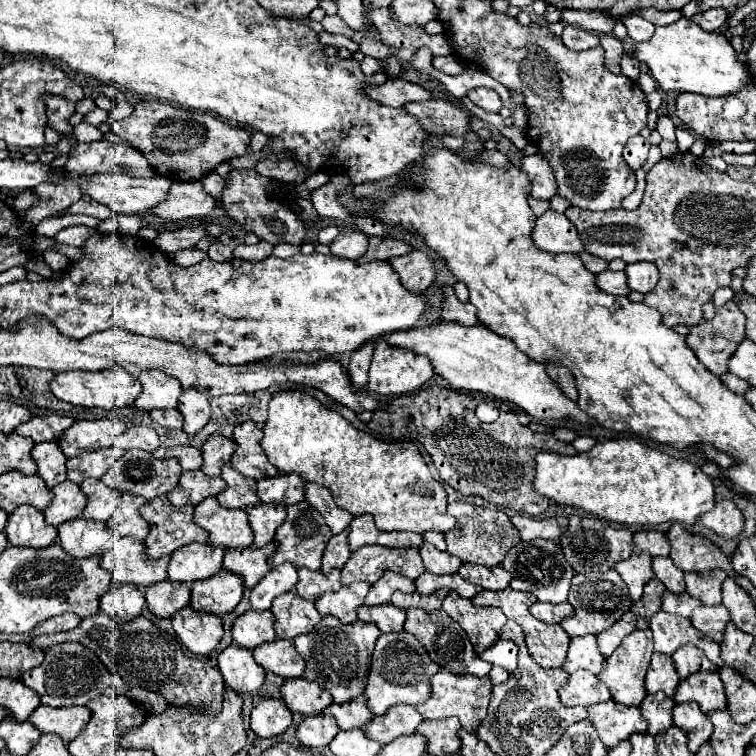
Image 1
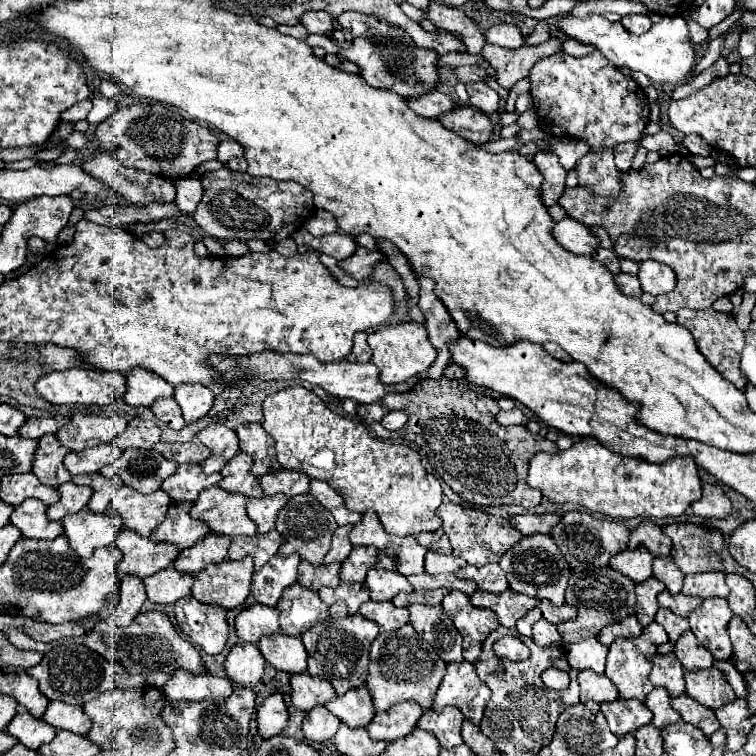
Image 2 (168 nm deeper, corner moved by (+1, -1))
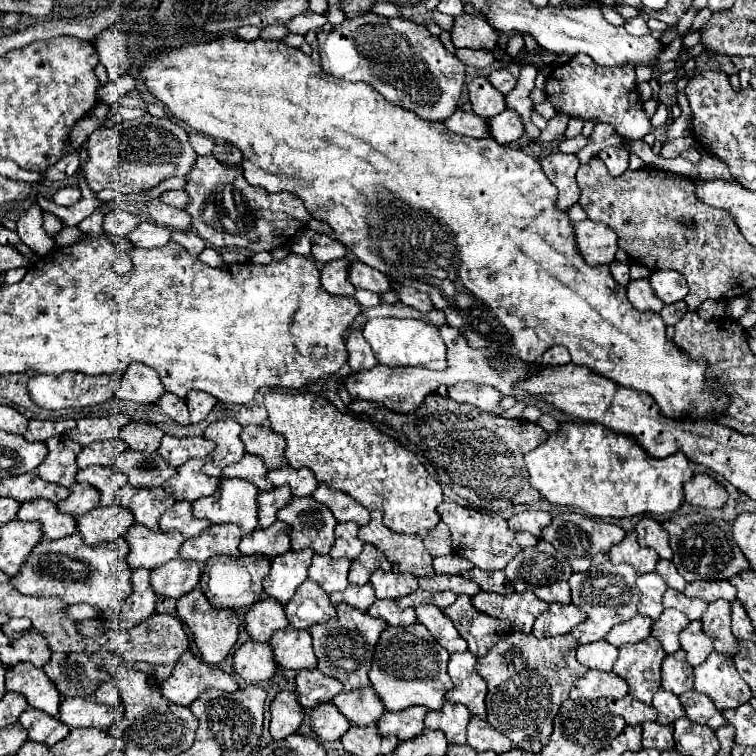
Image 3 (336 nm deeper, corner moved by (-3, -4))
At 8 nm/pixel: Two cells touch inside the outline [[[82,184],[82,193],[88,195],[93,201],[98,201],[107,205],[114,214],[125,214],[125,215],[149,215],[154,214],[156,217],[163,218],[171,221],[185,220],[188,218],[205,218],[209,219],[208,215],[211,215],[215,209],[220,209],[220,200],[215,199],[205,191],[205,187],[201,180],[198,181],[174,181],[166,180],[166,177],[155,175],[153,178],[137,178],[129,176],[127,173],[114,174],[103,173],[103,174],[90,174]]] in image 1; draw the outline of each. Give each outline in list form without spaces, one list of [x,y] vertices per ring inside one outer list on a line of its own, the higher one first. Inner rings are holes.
[[[127,173],[114,174],[90,174],[82,184],[82,193],[88,195],[93,201],[98,201],[107,205],[114,214],[125,215],[149,215],[154,206],[169,198],[173,182],[166,180],[166,177],[155,175],[153,178],[137,178],[129,176]]]
[[[201,180],[174,181],[169,198],[154,206],[152,214],[156,217],[171,221],[185,220],[188,218],[209,219],[215,209],[220,209],[220,200],[215,199],[205,191]]]

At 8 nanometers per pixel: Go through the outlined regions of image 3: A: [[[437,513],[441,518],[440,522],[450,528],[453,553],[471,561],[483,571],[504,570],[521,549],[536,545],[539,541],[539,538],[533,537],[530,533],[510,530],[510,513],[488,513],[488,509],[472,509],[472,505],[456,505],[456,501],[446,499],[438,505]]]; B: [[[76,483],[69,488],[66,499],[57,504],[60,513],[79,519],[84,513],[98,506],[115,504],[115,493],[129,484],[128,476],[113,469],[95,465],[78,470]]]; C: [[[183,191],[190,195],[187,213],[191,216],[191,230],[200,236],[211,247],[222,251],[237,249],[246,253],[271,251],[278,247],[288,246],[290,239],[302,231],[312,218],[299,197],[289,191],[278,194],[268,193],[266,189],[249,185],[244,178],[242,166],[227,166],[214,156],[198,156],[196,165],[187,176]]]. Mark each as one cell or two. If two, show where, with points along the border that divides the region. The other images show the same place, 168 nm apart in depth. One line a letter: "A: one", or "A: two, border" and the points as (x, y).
A: one
B: two, border (77, 482), (88, 482), (91, 484), (99, 493), (100, 505)
C: one

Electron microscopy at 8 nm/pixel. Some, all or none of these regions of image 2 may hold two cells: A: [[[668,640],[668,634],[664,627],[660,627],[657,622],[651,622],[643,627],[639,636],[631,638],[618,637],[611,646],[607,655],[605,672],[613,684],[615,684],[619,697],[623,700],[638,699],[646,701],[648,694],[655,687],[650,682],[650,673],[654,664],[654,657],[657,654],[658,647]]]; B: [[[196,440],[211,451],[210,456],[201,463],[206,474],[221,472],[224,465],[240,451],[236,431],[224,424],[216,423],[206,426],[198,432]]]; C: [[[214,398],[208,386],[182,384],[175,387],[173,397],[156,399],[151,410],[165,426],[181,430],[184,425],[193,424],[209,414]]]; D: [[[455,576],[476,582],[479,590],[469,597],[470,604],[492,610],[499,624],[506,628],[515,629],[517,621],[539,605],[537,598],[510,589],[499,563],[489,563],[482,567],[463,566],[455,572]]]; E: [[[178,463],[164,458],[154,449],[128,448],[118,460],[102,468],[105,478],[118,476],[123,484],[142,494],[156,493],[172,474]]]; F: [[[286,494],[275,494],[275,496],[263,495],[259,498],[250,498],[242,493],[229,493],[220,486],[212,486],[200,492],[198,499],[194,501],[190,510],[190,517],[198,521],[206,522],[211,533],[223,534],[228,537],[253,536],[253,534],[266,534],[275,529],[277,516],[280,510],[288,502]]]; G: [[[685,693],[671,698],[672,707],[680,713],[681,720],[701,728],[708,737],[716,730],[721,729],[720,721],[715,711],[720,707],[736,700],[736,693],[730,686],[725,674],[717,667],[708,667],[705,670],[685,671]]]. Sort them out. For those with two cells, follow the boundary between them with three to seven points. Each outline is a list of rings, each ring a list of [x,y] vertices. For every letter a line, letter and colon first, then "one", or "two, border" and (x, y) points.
A: one
B: one
C: two, border (173, 397), (182, 412), (185, 424)
D: two, border (509, 587), (499, 593), (483, 589), (479, 590)
E: one
F: two, border (247, 499), (246, 512), (256, 526), (257, 532)
G: two, border (685, 693), (700, 702), (714, 711)

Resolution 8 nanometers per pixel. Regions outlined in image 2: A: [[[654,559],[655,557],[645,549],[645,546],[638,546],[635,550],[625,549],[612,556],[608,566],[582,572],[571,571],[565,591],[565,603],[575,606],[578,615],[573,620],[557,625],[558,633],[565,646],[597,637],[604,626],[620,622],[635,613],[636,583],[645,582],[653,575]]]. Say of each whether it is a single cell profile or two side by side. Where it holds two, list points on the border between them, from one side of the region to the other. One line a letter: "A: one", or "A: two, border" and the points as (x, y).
A: two, border (609, 564), (614, 569), (627, 575), (635, 583)

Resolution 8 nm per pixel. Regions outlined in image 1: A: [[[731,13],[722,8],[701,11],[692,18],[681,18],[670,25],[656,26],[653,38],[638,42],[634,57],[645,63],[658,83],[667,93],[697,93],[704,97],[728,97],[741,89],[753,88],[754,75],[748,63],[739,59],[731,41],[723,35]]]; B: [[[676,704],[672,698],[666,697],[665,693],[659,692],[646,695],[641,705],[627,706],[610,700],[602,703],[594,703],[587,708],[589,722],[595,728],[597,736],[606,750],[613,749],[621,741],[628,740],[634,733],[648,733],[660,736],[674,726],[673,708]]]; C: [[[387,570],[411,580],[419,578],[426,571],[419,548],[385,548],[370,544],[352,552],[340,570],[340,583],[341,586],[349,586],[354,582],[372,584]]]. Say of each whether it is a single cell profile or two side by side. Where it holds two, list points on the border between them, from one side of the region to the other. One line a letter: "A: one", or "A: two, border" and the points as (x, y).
A: two, border (691, 18), (707, 31), (722, 31)
B: two, border (638, 705), (640, 715), (647, 723), (646, 732)
C: one

